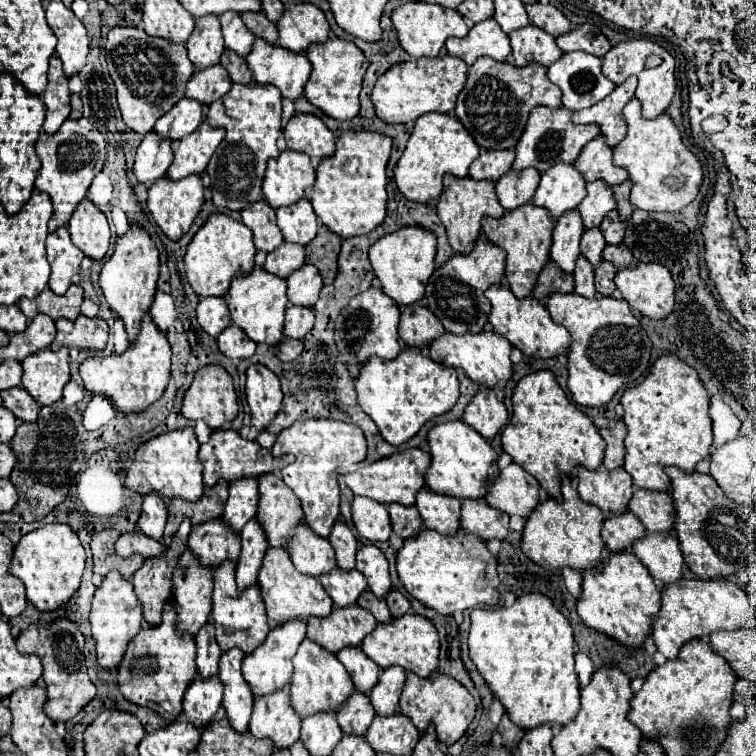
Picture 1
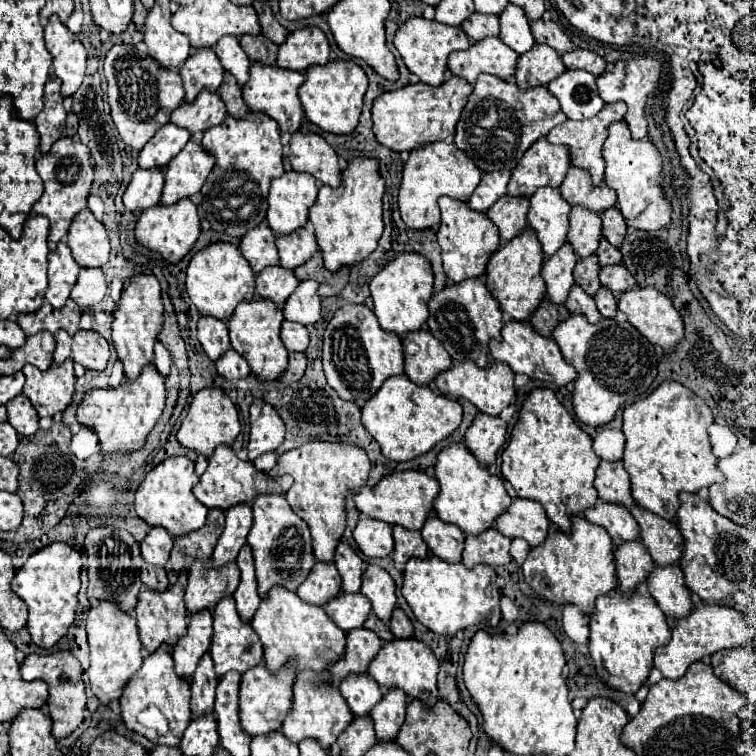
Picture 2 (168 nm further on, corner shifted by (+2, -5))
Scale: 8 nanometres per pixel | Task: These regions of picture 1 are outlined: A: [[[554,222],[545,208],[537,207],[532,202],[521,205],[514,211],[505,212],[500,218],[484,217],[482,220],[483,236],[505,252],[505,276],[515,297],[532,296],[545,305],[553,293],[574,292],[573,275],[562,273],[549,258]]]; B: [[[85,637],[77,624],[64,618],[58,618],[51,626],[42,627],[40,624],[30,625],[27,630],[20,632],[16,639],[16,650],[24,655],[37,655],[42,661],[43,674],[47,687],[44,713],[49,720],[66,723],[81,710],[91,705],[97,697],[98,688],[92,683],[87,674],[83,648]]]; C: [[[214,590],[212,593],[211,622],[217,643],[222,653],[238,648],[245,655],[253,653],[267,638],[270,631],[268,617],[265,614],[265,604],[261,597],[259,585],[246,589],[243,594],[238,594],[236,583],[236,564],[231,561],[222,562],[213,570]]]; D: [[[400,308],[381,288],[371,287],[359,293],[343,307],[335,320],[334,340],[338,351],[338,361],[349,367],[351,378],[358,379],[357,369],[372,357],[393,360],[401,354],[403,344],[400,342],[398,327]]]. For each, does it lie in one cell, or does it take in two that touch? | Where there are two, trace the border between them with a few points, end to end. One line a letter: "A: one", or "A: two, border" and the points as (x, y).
A: two, border (550, 260), (538, 274), (535, 284), (531, 289), (532, 295)
B: one
C: one
D: one

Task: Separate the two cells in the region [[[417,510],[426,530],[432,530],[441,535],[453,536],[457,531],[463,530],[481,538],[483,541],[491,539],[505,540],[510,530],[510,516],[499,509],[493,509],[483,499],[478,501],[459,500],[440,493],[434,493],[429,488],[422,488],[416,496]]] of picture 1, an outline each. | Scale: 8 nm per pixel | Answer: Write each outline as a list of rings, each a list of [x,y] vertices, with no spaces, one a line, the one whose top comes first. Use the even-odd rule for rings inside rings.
[[[422,488],[416,496],[417,510],[426,530],[453,536],[460,531],[462,500]]]
[[[483,499],[478,501],[462,500],[460,530],[471,533],[485,542],[491,541],[491,539],[498,539],[502,542],[511,532],[510,516],[499,509],[493,509]]]

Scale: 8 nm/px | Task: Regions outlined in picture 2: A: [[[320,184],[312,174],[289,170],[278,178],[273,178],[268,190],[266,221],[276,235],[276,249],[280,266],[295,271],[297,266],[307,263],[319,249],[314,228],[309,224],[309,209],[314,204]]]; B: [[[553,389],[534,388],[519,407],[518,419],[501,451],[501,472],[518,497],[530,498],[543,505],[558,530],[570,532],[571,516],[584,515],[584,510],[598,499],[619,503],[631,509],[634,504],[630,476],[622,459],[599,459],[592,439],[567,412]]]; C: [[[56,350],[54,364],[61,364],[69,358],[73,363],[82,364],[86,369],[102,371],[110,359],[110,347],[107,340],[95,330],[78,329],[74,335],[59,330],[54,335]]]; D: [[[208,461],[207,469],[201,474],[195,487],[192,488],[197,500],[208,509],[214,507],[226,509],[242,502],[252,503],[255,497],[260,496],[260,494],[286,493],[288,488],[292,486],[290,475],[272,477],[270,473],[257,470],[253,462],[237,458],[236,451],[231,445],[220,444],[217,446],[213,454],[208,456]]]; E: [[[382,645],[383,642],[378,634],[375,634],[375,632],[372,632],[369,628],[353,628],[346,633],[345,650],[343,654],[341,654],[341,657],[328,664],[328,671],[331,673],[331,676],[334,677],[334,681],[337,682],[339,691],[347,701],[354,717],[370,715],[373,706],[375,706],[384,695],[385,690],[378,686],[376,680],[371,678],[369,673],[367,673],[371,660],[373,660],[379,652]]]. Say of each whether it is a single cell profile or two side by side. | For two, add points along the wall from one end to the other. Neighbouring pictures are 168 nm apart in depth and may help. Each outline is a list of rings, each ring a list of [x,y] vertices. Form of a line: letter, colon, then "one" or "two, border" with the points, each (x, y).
A: two, border (308, 224), (299, 226), (289, 233), (279, 233), (276, 235)
B: two, border (600, 459), (593, 483), (598, 498)
C: one
D: one
E: two, border (366, 673), (353, 672), (337, 682)

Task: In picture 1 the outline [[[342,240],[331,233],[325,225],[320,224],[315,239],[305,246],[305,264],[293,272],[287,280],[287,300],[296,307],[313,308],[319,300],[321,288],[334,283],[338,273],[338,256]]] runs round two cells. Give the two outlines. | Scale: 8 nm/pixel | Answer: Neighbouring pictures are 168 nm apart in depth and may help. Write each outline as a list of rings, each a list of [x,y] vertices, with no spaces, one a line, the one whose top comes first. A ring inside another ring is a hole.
[[[320,224],[315,239],[305,246],[305,264],[319,270],[324,286],[334,283],[338,273],[338,256],[342,240]]]
[[[304,264],[287,280],[287,300],[290,305],[296,305],[296,307],[313,308],[319,300],[323,286],[323,280],[317,267]]]

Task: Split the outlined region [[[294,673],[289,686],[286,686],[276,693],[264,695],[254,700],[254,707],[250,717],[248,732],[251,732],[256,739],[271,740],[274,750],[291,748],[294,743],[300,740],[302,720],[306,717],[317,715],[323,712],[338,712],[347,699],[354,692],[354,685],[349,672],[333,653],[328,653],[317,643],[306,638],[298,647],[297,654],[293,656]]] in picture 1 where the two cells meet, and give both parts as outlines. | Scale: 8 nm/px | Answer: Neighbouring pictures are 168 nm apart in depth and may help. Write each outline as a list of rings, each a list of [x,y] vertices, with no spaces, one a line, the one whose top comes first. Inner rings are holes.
[[[306,638],[293,656],[294,673],[289,684],[290,705],[300,720],[323,712],[338,712],[354,692],[349,672],[333,653]]]
[[[286,686],[254,700],[248,732],[256,739],[271,740],[274,750],[291,748],[300,740],[302,720],[293,711]]]

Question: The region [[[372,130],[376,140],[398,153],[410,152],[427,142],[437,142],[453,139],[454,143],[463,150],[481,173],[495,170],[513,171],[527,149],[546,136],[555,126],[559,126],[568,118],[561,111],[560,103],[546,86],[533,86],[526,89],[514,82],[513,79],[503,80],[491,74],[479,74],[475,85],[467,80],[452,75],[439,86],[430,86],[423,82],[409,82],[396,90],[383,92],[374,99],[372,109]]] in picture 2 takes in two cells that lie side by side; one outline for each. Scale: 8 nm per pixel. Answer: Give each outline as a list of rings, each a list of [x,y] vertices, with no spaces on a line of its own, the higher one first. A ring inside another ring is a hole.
[[[482,73],[473,85],[473,91],[468,97],[466,106],[463,107],[452,139],[459,150],[463,150],[471,160],[475,161],[481,173],[495,170],[513,171],[519,160],[522,160],[525,151],[530,149],[537,139],[546,136],[553,127],[559,126],[567,119],[561,111],[559,100],[549,92],[546,86],[521,89],[513,79],[503,80],[497,76]]]
[[[452,75],[439,86],[409,82],[396,90],[383,92],[374,99],[371,109],[374,136],[382,146],[398,153],[410,152],[427,142],[449,140],[472,91],[473,85],[467,80]]]

